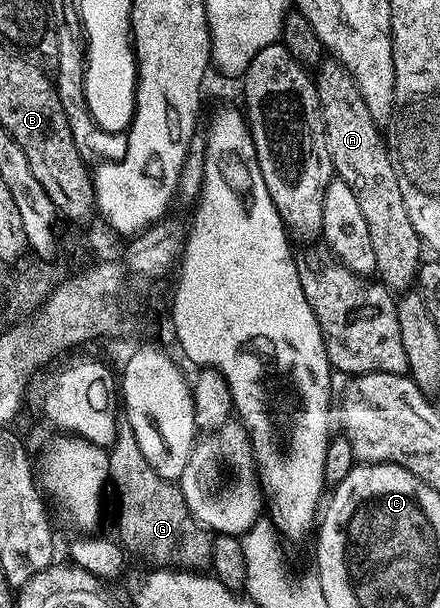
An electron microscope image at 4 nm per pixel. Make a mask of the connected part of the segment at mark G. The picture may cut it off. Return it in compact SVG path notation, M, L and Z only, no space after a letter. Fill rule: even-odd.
M127 420L116 423L116 439L108 451L108 480L111 489L120 493L119 541L129 551L137 550L149 558L149 563L166 568L183 568L200 572L212 561L213 535L196 522L187 507L186 497L173 479L158 476L142 456L134 428Z

